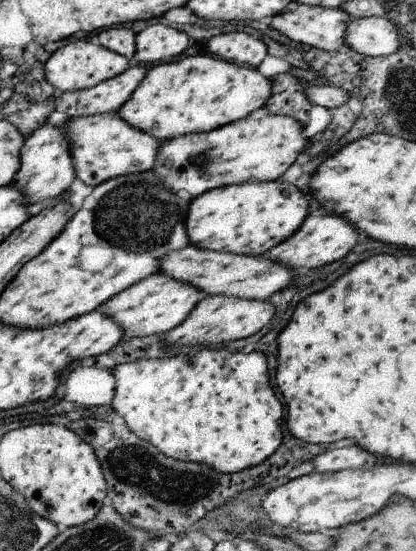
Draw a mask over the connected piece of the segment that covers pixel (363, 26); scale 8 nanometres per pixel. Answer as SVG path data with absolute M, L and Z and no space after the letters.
M385 16L352 18L346 23L344 43L366 56L388 56L399 49L396 25Z

